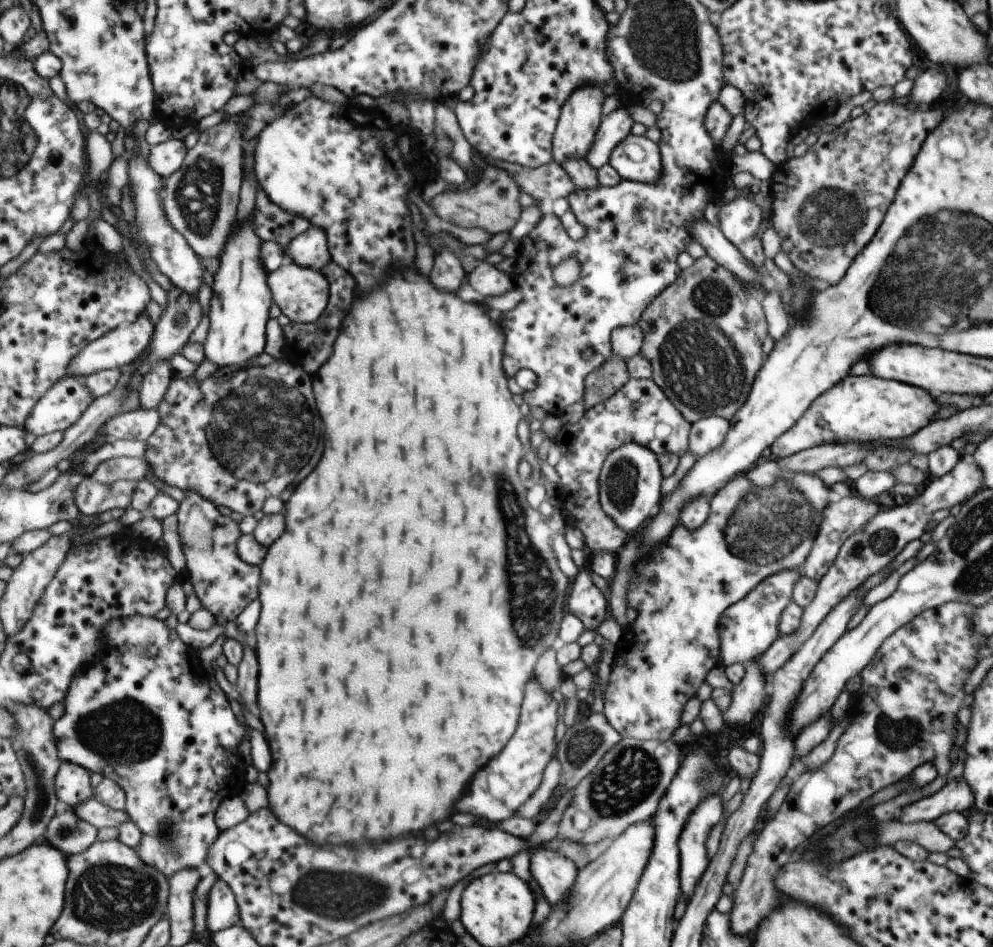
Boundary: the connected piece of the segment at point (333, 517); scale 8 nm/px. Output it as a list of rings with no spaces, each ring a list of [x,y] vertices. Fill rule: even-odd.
[[[408,268],[408,270],[396,270],[394,274],[390,274],[386,278],[384,284],[378,284],[374,290],[370,290],[368,294],[356,296],[354,298],[354,308],[350,312],[350,316],[344,322],[344,330],[338,338],[334,356],[322,366],[320,378],[314,380],[316,384],[316,396],[322,408],[322,416],[326,420],[326,454],[324,460],[320,464],[320,468],[316,468],[314,474],[310,474],[308,480],[302,482],[302,486],[296,490],[296,494],[290,498],[288,504],[288,512],[285,512],[288,518],[288,532],[270,547],[270,554],[268,560],[262,567],[263,578],[261,584],[261,603],[264,602],[264,612],[262,612],[262,620],[258,626],[258,654],[260,654],[260,664],[262,664],[262,674],[259,680],[259,717],[265,728],[268,728],[268,738],[272,744],[272,752],[274,752],[274,762],[276,766],[272,766],[270,770],[270,778],[272,778],[272,786],[268,786],[270,790],[270,807],[272,812],[284,821],[284,824],[293,825],[303,835],[310,836],[310,840],[318,840],[320,844],[368,844],[370,840],[386,840],[390,836],[404,836],[404,834],[414,834],[422,828],[426,828],[428,824],[436,822],[440,816],[448,816],[452,804],[462,796],[464,786],[468,784],[468,780],[472,778],[472,774],[484,766],[494,754],[498,754],[506,742],[512,738],[514,730],[516,730],[516,722],[518,716],[521,716],[520,704],[524,702],[525,688],[529,682],[534,678],[534,664],[538,662],[538,656],[542,656],[545,652],[550,650],[550,646],[556,640],[556,630],[558,630],[558,618],[560,614],[564,614],[564,600],[566,600],[566,590],[568,590],[568,576],[560,570],[556,556],[552,552],[552,534],[564,531],[568,522],[566,517],[557,508],[552,520],[542,520],[540,514],[536,514],[534,510],[530,510],[528,506],[527,491],[522,484],[521,476],[518,476],[518,464],[520,462],[520,440],[518,440],[518,422],[520,422],[520,408],[516,406],[516,402],[512,402],[512,394],[508,390],[508,378],[502,370],[502,358],[504,358],[504,344],[506,344],[506,336],[500,328],[498,322],[494,322],[488,312],[476,304],[476,302],[466,302],[462,300],[458,294],[448,294],[448,292],[440,292],[436,286],[432,286],[430,280],[426,280],[424,276],[418,274],[416,268]],[[356,608],[384,608],[384,612],[380,612],[380,624],[376,628],[376,632],[372,634],[362,634],[362,626],[356,622]]]

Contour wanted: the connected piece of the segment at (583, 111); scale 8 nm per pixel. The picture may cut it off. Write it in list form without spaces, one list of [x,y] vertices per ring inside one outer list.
[[[596,84],[580,86],[568,102],[561,108],[560,122],[557,123],[556,134],[553,136],[553,161],[556,164],[564,164],[568,158],[586,158],[594,146],[594,139],[597,136],[598,127],[601,126],[603,118],[602,106],[604,92]]]

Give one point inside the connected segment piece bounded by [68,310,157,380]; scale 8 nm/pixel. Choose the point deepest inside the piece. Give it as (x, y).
(122, 347)

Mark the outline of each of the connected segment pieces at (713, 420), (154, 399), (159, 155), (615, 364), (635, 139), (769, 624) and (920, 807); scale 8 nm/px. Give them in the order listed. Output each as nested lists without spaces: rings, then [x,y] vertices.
[[[707,416],[692,423],[688,450],[696,459],[714,452],[720,444],[724,444],[726,434],[730,428],[730,421],[719,416]]]
[[[162,362],[160,366],[148,373],[140,389],[140,406],[142,410],[158,410],[163,404],[170,385],[175,379],[174,370],[170,362]]]
[[[172,138],[151,148],[149,162],[160,176],[168,180],[184,166],[188,154],[190,152],[187,143]]]
[[[616,354],[610,356],[600,368],[593,371],[585,383],[586,409],[610,398],[631,376],[627,369],[627,361]]]
[[[628,135],[620,144],[615,145],[608,160],[626,180],[654,184],[662,174],[661,149],[646,136]]]
[[[782,570],[762,580],[753,591],[744,599],[739,600],[730,607],[730,612],[718,620],[718,636],[722,639],[722,662],[726,666],[731,664],[746,664],[756,660],[772,643],[780,637],[779,624],[784,608],[793,602],[794,584],[802,578],[798,570]]]
[[[963,777],[956,779],[948,781],[934,794],[903,806],[895,820],[912,824],[938,820],[949,812],[970,813],[976,802],[974,790]]]

